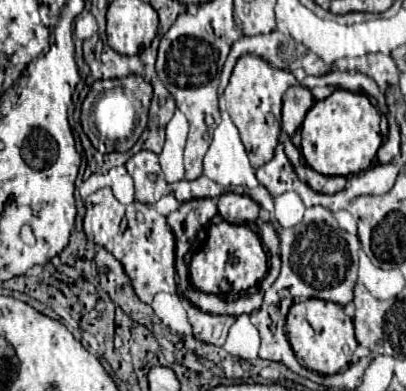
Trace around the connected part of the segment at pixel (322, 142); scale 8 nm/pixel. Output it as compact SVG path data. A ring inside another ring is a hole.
M337 89L323 101L315 101L313 109L307 113L301 133L303 143L301 151L309 167L327 177L347 177L359 171L369 169L371 161L381 147L381 131L379 131L379 113L363 93L351 93L345 89Z

